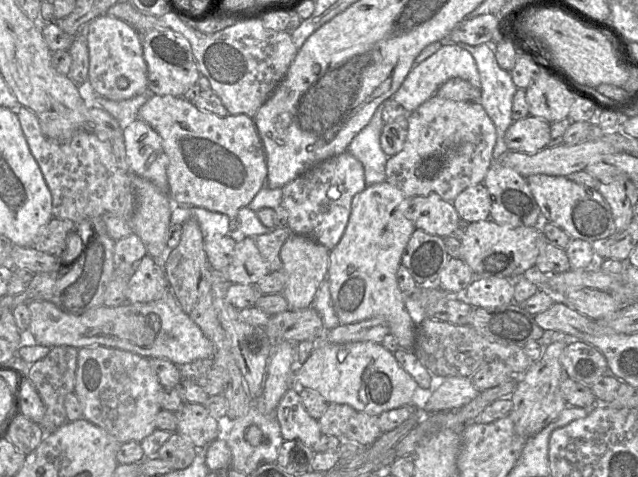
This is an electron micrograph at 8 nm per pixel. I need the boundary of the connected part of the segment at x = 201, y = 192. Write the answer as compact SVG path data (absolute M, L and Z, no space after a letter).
M152 95L139 109L138 118L161 137L168 158L168 195L173 204L227 214L230 217L230 229L236 230L239 227L239 209L247 206L267 181L266 156L254 120L245 114L220 117L212 112L203 112L183 97L171 95Z

